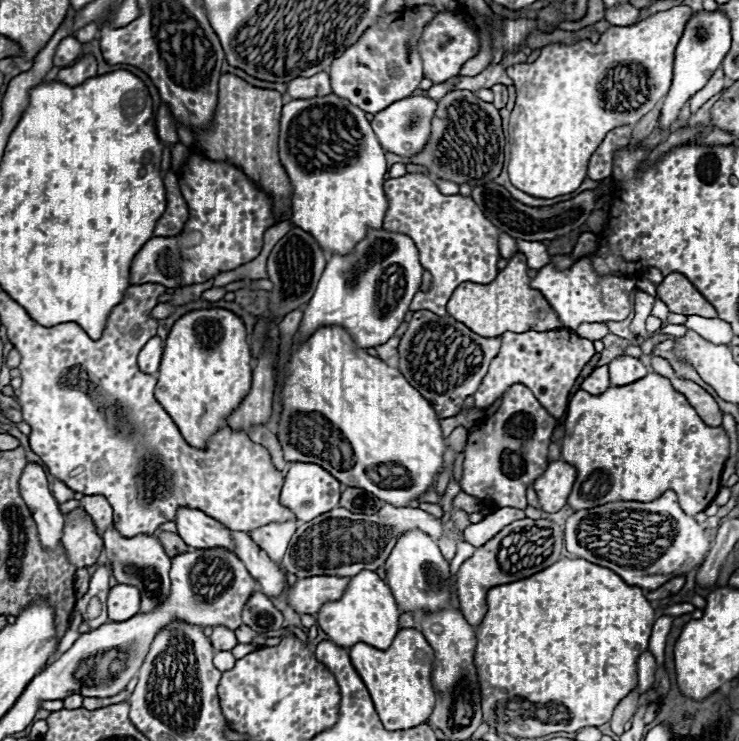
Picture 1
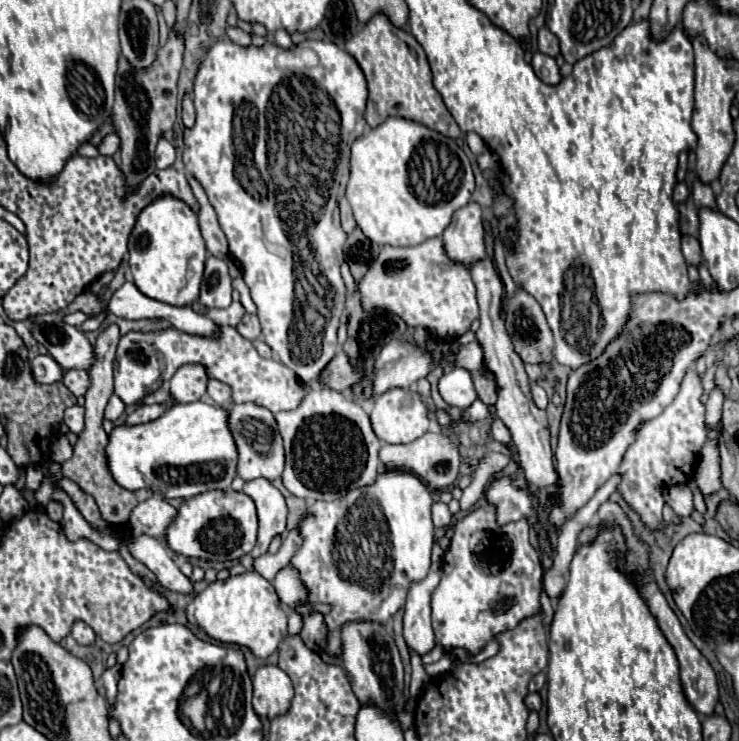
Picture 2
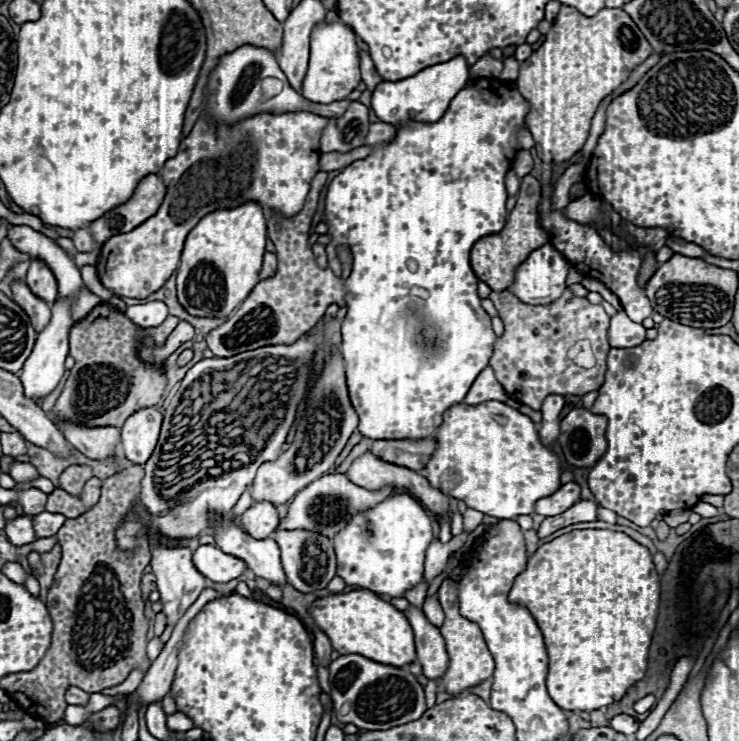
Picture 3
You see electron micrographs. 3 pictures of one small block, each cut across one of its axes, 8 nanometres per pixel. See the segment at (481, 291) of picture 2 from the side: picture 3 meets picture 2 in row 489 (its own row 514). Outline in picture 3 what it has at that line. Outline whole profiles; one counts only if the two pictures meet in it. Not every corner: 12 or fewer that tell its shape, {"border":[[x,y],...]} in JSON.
{"border":[[576,482],[560,486],[536,502],[540,516],[556,516],[580,500]]}

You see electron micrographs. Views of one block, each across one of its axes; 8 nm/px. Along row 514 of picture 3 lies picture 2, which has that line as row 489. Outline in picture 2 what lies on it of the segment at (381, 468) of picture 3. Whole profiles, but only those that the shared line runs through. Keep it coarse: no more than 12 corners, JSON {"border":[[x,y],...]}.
{"border":[[426,432],[384,444],[386,468],[414,472],[434,490],[458,478],[462,450],[450,434]]}

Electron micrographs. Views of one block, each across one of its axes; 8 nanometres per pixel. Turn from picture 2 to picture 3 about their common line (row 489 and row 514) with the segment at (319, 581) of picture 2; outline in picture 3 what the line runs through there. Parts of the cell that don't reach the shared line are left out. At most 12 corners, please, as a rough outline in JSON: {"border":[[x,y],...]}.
{"border":[[392,494],[336,536],[336,576],[404,598],[422,582],[430,512]]}

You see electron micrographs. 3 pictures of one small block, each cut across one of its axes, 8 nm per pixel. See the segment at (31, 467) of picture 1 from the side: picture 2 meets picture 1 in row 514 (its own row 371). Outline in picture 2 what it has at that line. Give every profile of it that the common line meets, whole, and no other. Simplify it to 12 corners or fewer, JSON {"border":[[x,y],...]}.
{"border":[[50,354],[32,360],[32,374],[40,384],[62,380],[64,370]]}

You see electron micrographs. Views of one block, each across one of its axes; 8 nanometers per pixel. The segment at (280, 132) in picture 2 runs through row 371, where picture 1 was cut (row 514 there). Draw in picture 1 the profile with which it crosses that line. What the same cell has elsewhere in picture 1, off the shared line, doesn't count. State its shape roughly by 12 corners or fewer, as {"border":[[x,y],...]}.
{"border":[[292,464],[280,504],[298,522],[338,506],[342,484]]}

